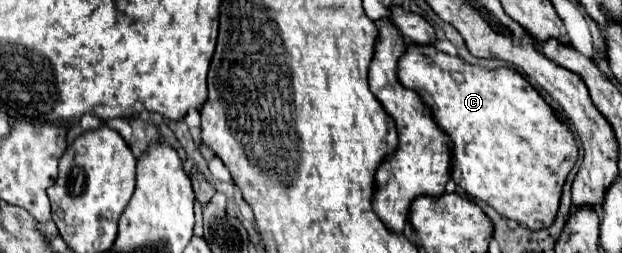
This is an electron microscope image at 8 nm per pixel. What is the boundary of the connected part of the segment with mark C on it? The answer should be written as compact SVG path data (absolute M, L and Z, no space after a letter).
M409 44L405 54L399 58L399 82L411 90L415 90L433 110L433 118L435 122L451 136L451 140L455 142L455 148L453 148L453 162L451 162L451 178L455 184L459 184L465 192L469 192L471 196L487 202L489 206L493 206L501 216L505 218L511 218L511 220L517 220L519 224L525 224L529 230L543 230L543 228L549 228L557 216L557 210L559 210L559 198L561 198L561 190L563 190L563 184L565 184L565 178L567 174L571 172L571 168L575 166L577 162L577 154L579 154L579 148L577 148L577 142L575 142L575 136L571 134L569 126L565 122L561 122L557 118L557 114L553 112L553 108L541 98L541 94L517 72L513 70L507 70L507 68L497 68L497 70L487 70L487 68L479 68L479 66L471 66L467 62L463 62L461 58L453 58L449 54L443 54L439 52L435 46L423 46L423 44Z

